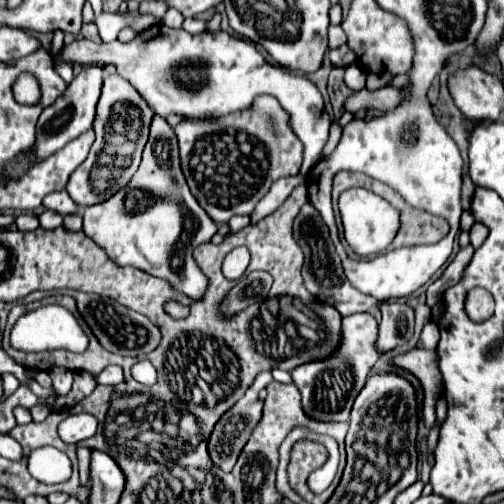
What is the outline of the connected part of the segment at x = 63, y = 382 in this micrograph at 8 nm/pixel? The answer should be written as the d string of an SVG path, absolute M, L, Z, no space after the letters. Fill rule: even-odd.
M52 367L50 377L52 377L52 385L58 391L58 395L66 395L70 391L70 387L72 387L74 371L70 371L66 367Z

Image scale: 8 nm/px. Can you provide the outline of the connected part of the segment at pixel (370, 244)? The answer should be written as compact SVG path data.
M352 187L346 189L340 195L340 215L342 215L342 225L344 225L344 237L348 241L348 245L352 247L352 251L356 255L374 255L374 253L382 253L390 241L394 239L396 231L398 231L398 211L380 195L362 189L362 187Z

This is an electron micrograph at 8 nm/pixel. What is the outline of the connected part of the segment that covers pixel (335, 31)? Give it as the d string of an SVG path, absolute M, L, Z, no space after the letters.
M330 25L328 39L330 39L330 47L338 47L338 45L342 45L346 41L346 35L344 35L340 25Z

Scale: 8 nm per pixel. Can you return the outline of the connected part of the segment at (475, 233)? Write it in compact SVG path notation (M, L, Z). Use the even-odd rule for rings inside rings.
M474 223L472 229L470 229L470 243L472 243L472 247L474 249L480 247L482 241L486 239L486 235L488 235L488 227L482 225L482 223Z

